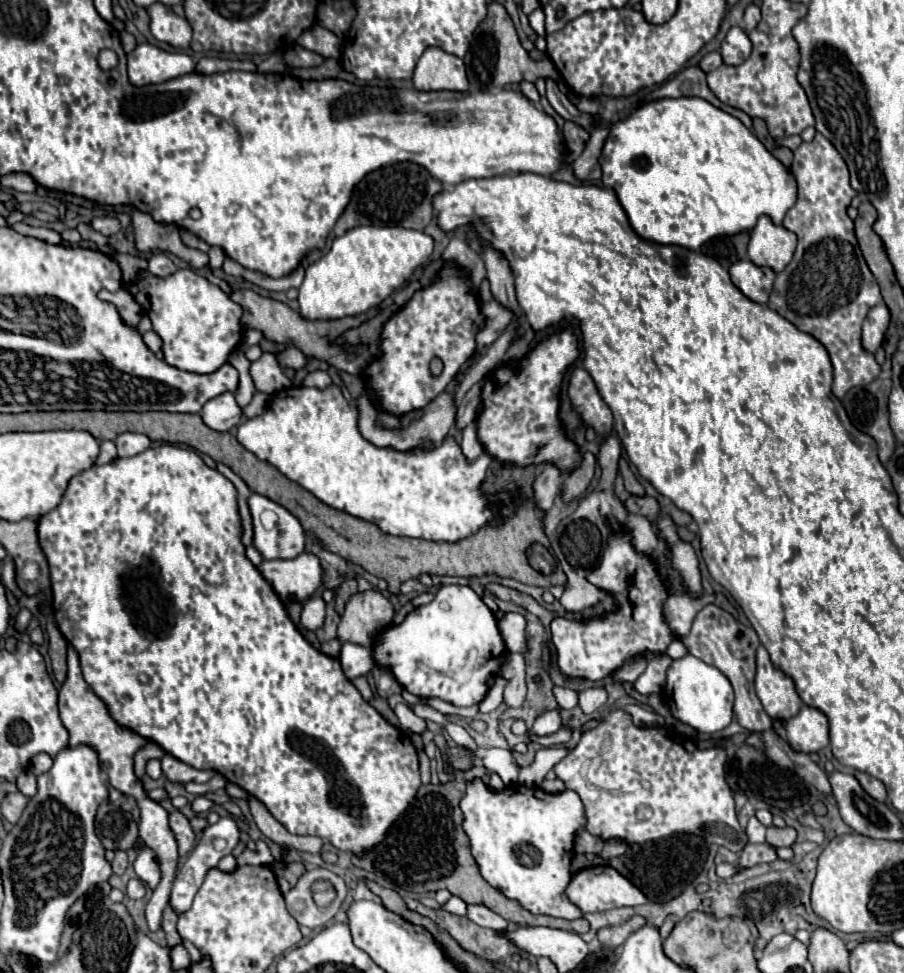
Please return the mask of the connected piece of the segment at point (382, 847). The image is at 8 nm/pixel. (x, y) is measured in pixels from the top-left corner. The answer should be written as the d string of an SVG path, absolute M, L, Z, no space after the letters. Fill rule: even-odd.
M452 778L446 784L420 786L414 802L396 820L396 824L390 828L386 838L372 850L366 850L362 856L352 856L352 862L368 872L384 876L394 886L408 892L426 894L426 892L436 892L446 888L454 896L462 898L466 904L484 904L492 912L506 918L508 922L516 922L520 926L524 924L550 926L550 928L560 928L576 934L588 932L588 922L584 918L562 920L552 916L534 916L528 910L524 910L516 900L502 896L502 892L486 884L470 854L468 838L462 830L462 812L458 806L462 792L464 792L464 784L458 782L458 778Z

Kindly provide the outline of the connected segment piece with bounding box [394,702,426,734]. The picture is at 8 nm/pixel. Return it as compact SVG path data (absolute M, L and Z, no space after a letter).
M404 702L398 704L398 706L394 708L394 712L396 712L398 720L400 720L400 728L406 728L406 730L416 732L416 734L422 734L422 732L426 730L426 720L418 718L418 716L410 710L408 704L404 704Z

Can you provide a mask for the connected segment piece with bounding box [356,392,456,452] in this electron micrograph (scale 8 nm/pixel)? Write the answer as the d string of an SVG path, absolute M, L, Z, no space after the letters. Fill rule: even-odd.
M442 392L440 396L436 396L424 408L424 416L420 422L412 422L410 426L404 426L402 430L384 430L384 428L376 426L376 410L374 410L374 406L370 406L370 400L364 394L360 394L356 398L356 408L358 408L358 430L362 432L362 436L366 440L370 440L372 444L378 444L380 448L394 448L398 452L410 452L410 448L432 450L434 444L438 444L438 440L444 440L448 436L450 428L454 426L454 416L456 416L454 396L448 392Z

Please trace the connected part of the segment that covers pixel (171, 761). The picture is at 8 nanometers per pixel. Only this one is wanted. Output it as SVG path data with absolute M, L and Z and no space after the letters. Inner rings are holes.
M166 754L160 762L162 762L162 774L166 776L166 780L170 780L174 784L188 784L198 775L196 768L180 762L178 758L174 758L170 754Z

